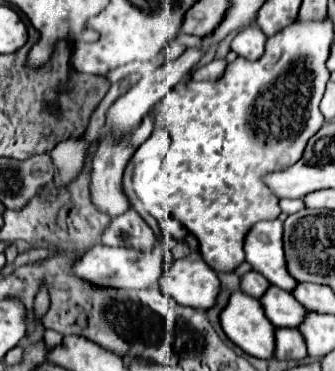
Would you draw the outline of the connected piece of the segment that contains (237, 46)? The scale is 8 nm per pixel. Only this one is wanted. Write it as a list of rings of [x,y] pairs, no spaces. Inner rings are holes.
[[[251,24],[235,36],[235,40],[231,42],[231,50],[247,60],[259,60],[259,56],[263,56],[265,52],[265,42],[267,36],[261,32],[261,28],[257,24]]]

